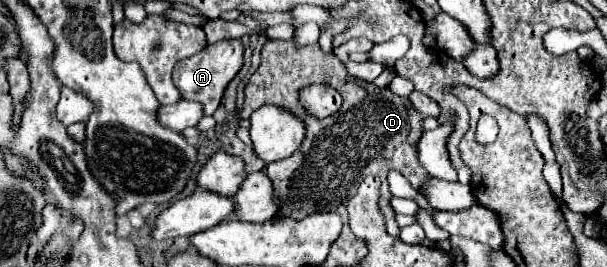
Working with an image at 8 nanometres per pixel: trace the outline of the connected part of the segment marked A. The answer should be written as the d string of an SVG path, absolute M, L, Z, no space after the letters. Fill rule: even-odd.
M222 40L222 42L210 44L206 50L198 52L186 60L180 60L174 66L172 80L184 100L200 102L204 108L204 116L210 116L218 108L228 82L238 74L240 66L242 66L242 56L244 56L244 48L238 40Z

